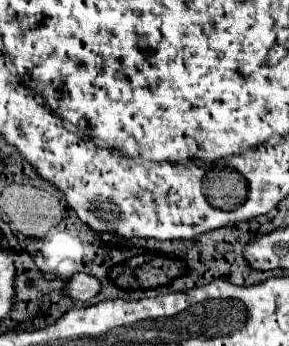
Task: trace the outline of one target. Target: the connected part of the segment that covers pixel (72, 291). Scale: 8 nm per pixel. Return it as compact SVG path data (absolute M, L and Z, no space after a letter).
M73 274L73 278L67 284L67 290L65 290L67 296L81 300L81 302L91 300L99 292L101 292L101 282L95 276L87 276L87 274Z

